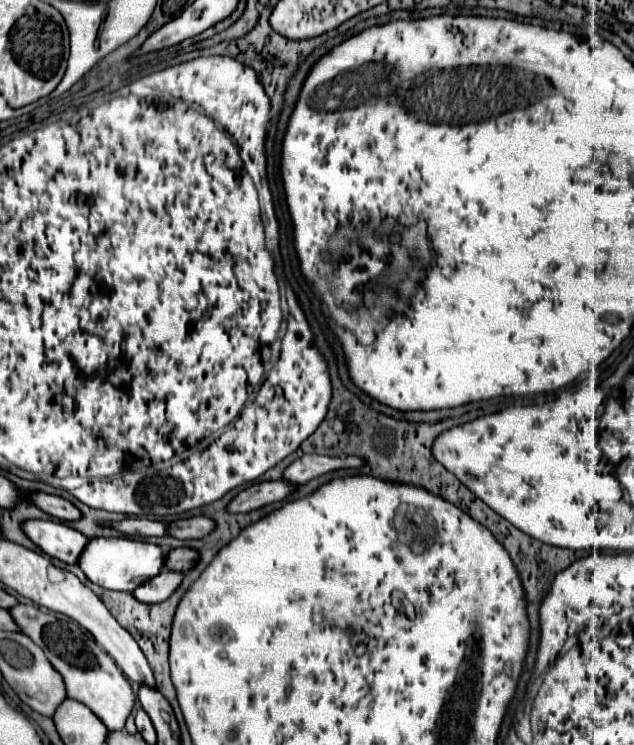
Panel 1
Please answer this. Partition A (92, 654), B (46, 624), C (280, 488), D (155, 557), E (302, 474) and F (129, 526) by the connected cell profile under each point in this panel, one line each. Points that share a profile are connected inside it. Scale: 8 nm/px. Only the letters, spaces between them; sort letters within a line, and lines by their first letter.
A B
C
D
E
F

